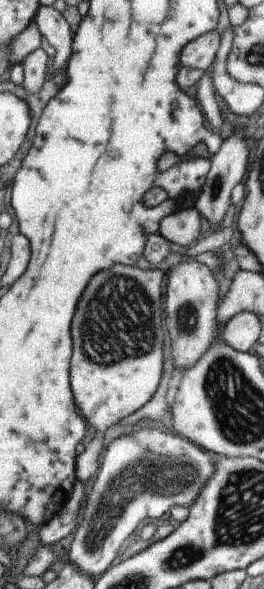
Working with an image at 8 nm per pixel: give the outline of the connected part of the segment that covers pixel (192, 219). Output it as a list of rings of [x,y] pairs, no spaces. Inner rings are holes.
[[[193,206],[175,211],[160,223],[160,235],[169,243],[187,246],[198,238],[201,222],[202,218]]]

